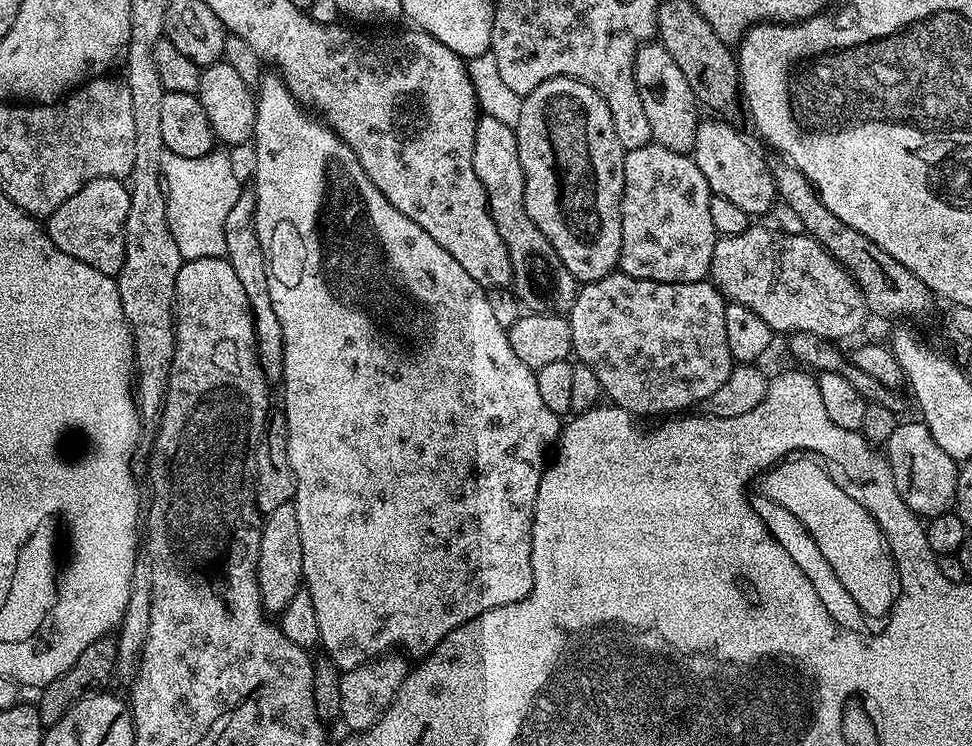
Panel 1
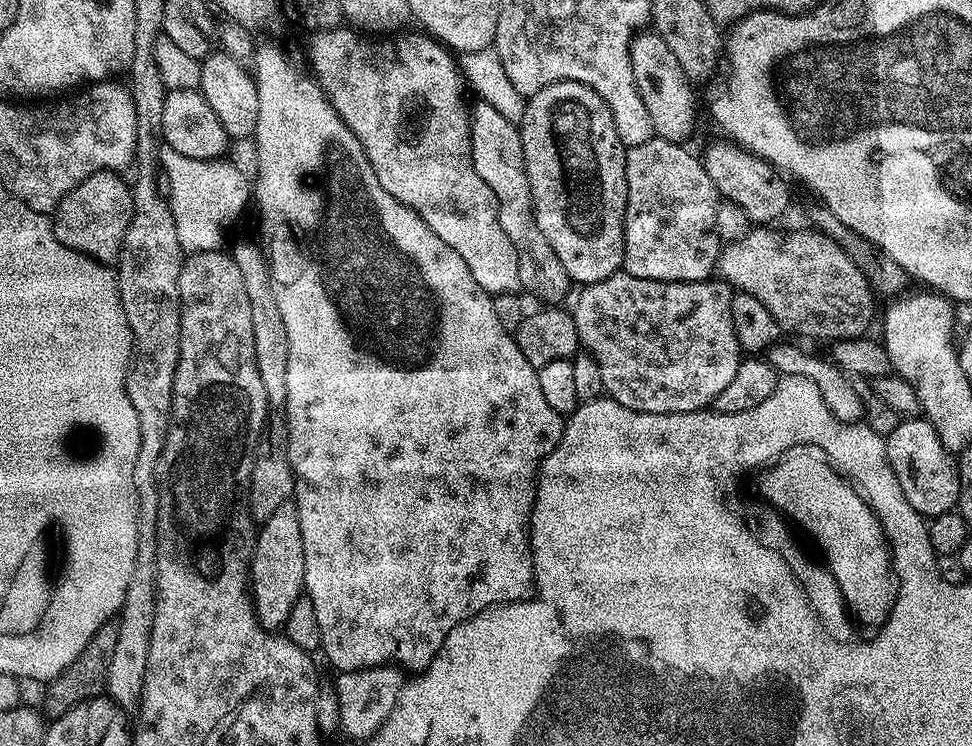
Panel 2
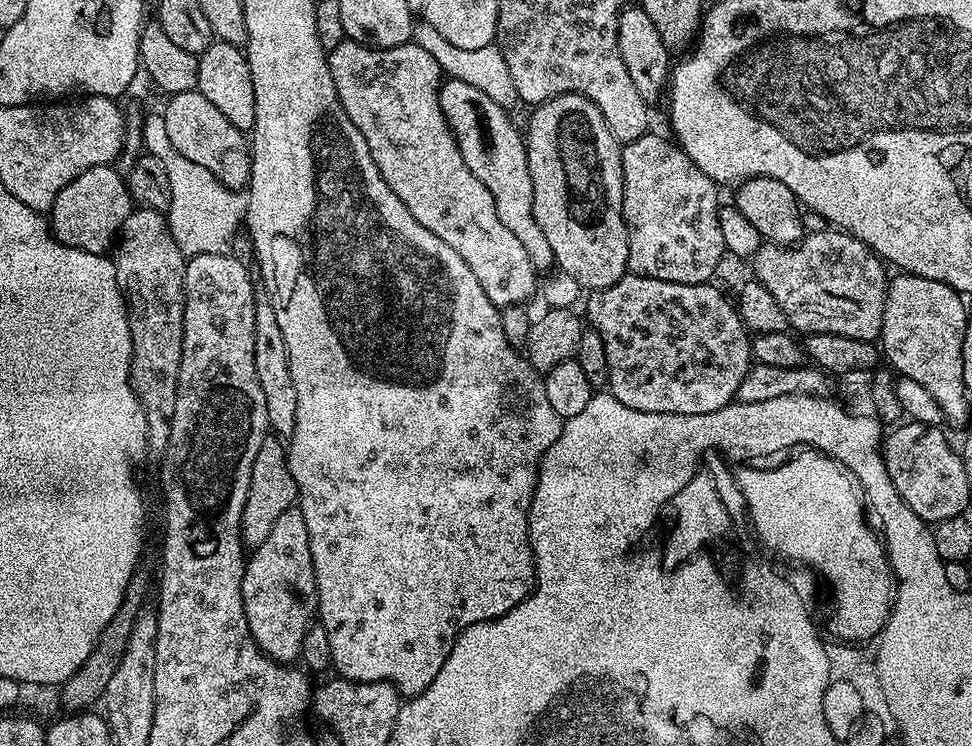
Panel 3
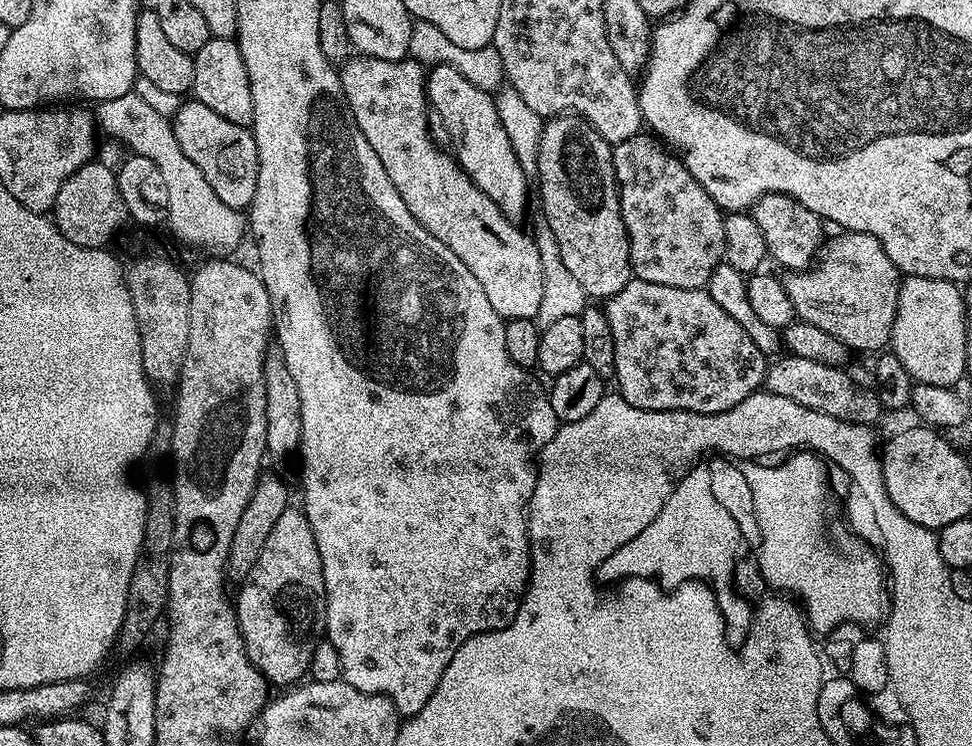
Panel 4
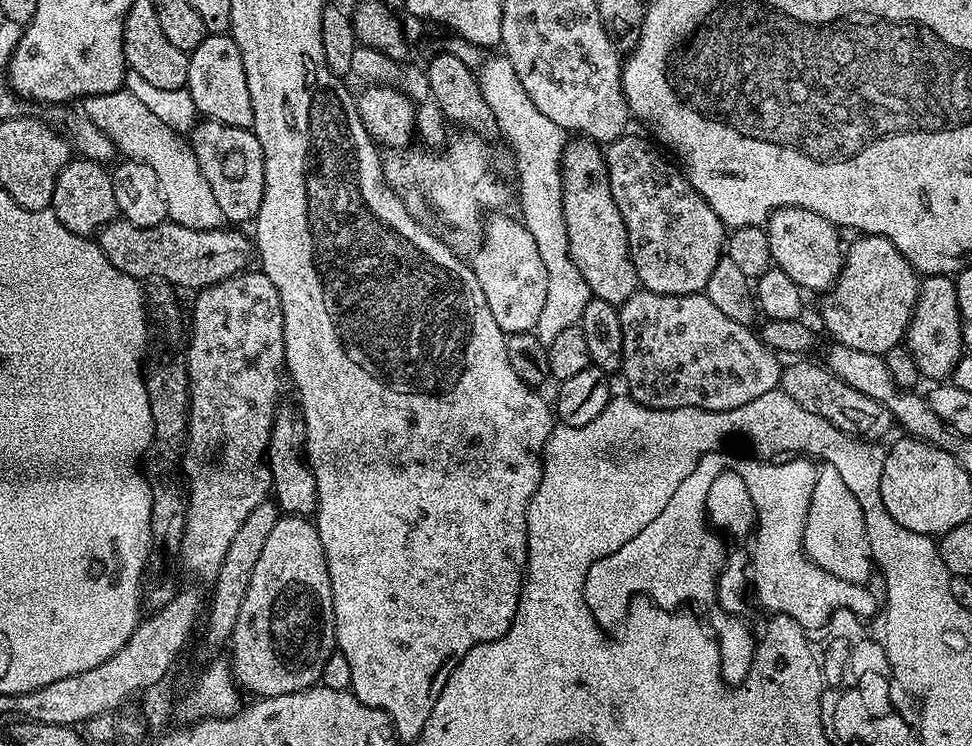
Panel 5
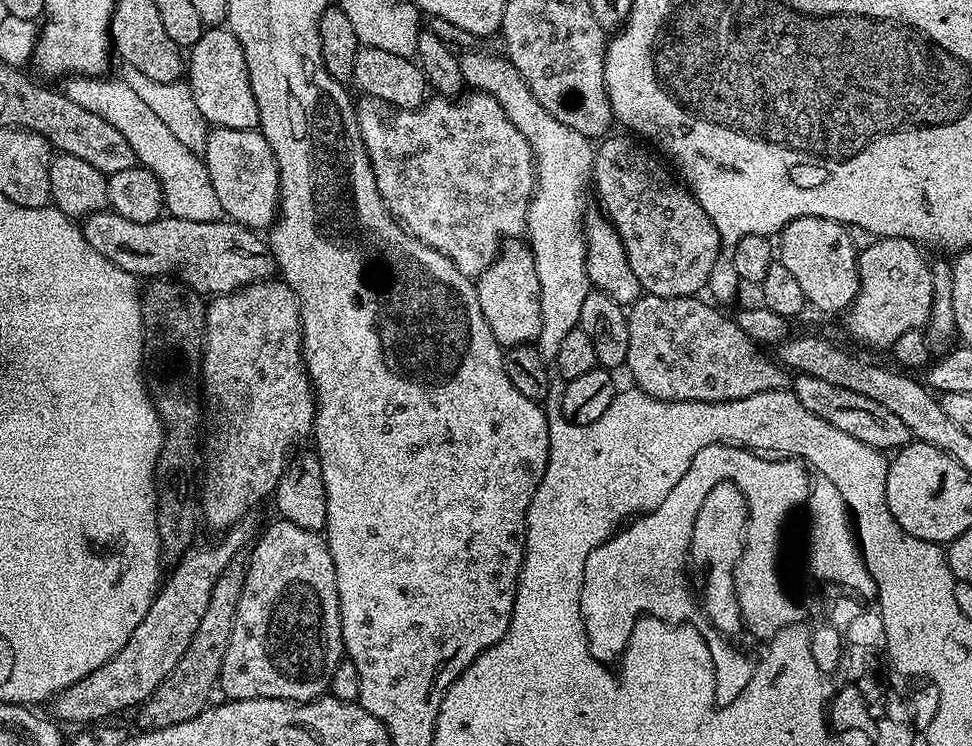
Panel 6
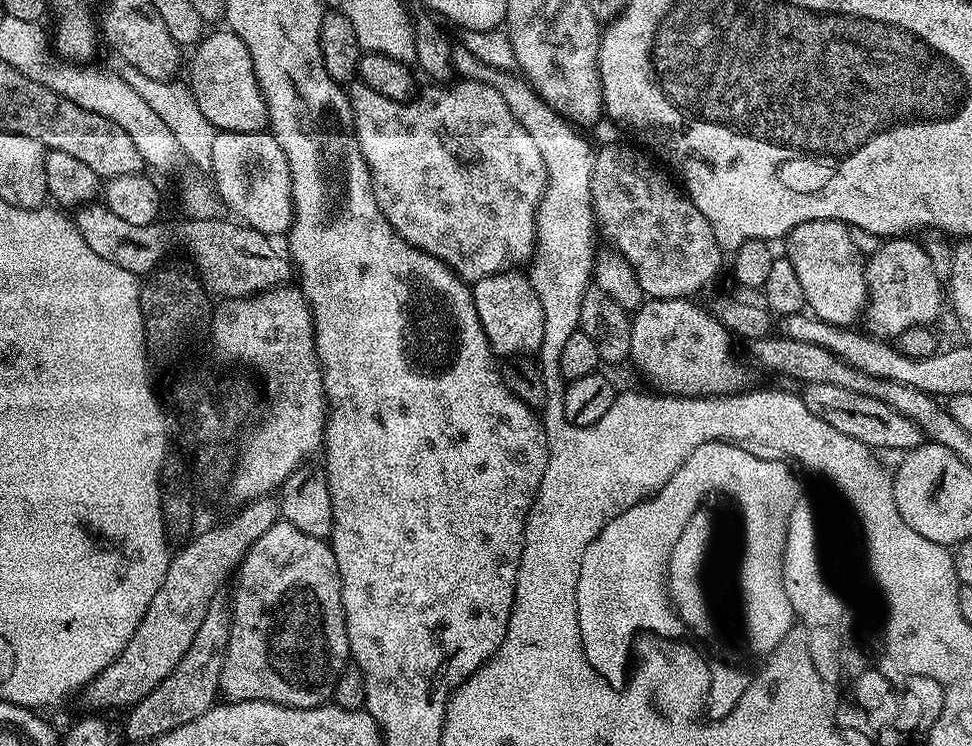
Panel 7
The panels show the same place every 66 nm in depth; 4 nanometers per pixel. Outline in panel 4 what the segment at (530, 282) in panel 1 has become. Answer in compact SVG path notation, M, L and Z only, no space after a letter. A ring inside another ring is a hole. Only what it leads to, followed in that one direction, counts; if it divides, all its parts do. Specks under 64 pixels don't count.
M434 65L426 72L426 91L431 111L440 115L452 144L456 147L454 159L464 173L476 183L478 190L498 206L506 219L520 222L528 208L529 173L518 162L506 126L498 118L496 101L489 93L472 85L452 65Z

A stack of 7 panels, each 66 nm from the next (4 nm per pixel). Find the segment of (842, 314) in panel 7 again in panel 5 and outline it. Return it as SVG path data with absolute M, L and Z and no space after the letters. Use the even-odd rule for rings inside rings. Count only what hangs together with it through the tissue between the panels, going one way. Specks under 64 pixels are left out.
M775 208L772 215L768 217L766 231L770 238L770 254L772 255L773 265L781 268L802 290L809 293L823 293L835 284L840 268L844 264L846 248L839 238L839 230L836 225L830 223L822 214L814 214L814 210L805 208Z

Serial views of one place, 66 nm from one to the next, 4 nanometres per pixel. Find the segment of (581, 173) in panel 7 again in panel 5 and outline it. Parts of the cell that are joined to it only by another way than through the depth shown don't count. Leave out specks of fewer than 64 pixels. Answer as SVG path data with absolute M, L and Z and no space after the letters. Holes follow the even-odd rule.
M497 54L493 60L485 59L478 68L478 79L482 98L486 98L486 106L490 106L495 127L498 132L500 128L516 155L516 172L520 175L519 215L534 237L538 254L542 254L542 262L546 266L546 302L542 305L542 314L538 314L534 331L539 340L551 342L562 334L562 330L579 325L586 302L594 298L590 286L586 286L586 278L578 274L578 266L574 266L568 253L560 177L560 158L564 155L566 133L550 122L534 102L530 102L530 94L522 90L522 82L507 56Z

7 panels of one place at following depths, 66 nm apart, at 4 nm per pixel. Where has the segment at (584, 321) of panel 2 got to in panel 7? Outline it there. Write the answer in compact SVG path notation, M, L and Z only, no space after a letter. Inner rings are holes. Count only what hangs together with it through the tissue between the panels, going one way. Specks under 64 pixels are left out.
M692 298L645 299L643 306L631 317L631 363L636 363L646 375L664 387L661 389L667 390L673 396L731 396L733 392L739 392L742 388L740 368L732 361L734 337L715 316L705 309L704 313L702 309L696 308L696 302Z

